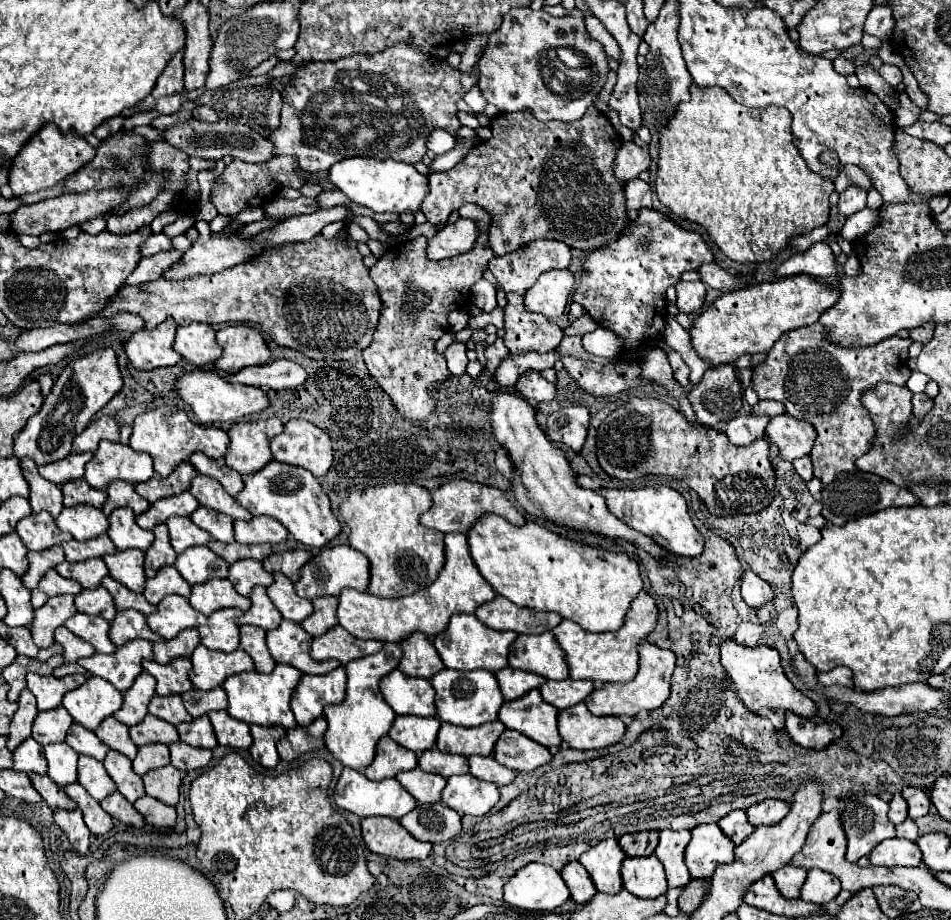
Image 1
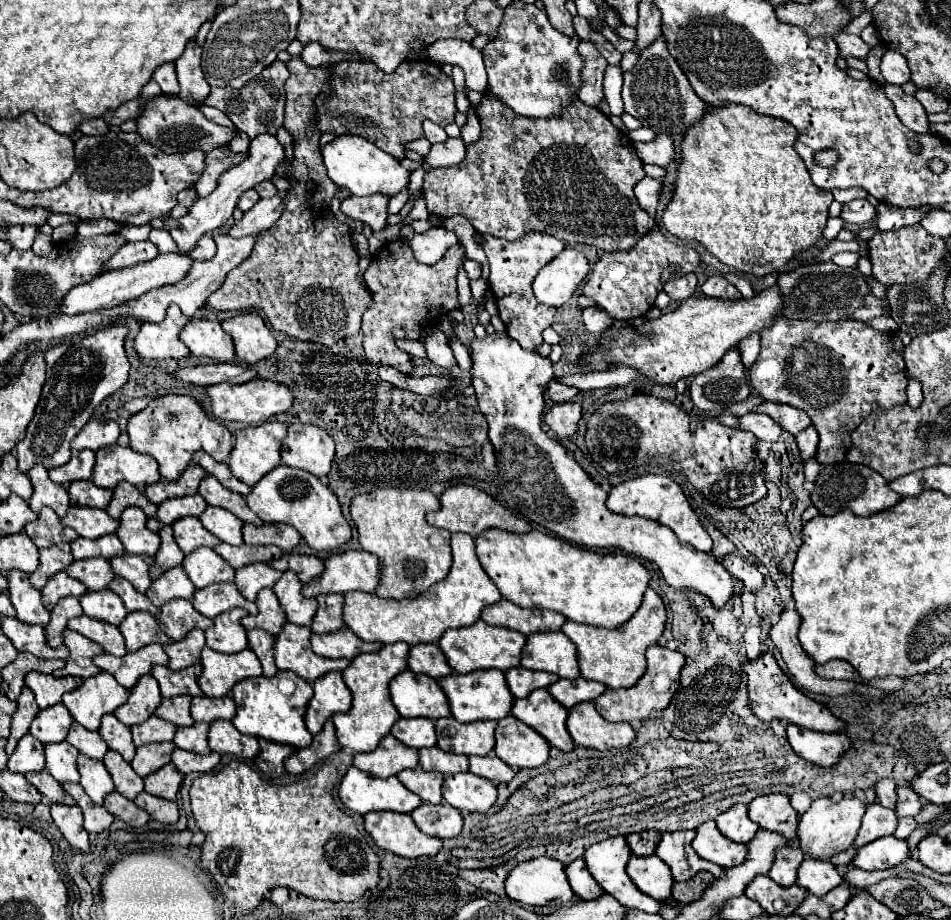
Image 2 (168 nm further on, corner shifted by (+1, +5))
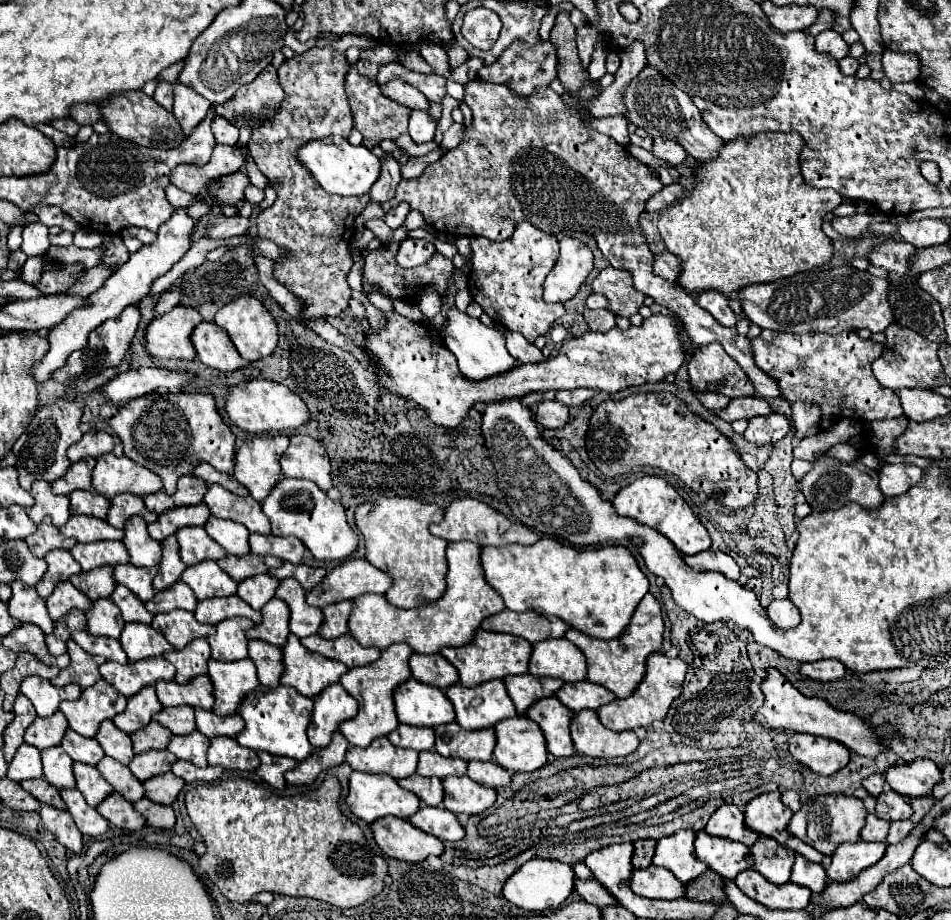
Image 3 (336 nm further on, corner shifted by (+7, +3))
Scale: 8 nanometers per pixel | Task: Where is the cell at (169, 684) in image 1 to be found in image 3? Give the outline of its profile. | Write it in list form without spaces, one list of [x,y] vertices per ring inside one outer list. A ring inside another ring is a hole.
[[[198,675],[190,683],[184,683],[184,685],[180,685],[176,681],[156,683],[156,693],[158,693],[160,703],[164,703],[164,707],[190,705],[190,707],[212,709],[212,705],[214,705],[212,685],[206,675]]]

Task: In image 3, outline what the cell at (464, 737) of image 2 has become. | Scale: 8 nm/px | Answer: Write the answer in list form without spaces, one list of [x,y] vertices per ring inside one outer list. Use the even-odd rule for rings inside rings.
[[[456,723],[436,725],[436,751],[444,757],[458,757],[464,761],[490,761],[492,749],[496,745],[494,729],[478,729],[466,731]]]

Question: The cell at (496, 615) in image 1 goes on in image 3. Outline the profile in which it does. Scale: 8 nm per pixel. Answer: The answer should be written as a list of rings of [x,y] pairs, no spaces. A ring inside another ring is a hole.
[[[504,609],[498,615],[490,615],[488,619],[484,619],[482,629],[518,635],[530,643],[536,643],[548,637],[564,637],[570,625],[562,619],[548,619],[536,611],[514,613],[510,609]]]

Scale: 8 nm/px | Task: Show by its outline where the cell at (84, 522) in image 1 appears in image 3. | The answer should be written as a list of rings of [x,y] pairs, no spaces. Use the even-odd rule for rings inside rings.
[[[72,515],[66,525],[60,527],[62,535],[66,537],[74,537],[80,543],[92,543],[92,541],[100,541],[100,539],[122,539],[124,531],[122,529],[114,529],[110,527],[106,521],[94,519],[90,515]]]

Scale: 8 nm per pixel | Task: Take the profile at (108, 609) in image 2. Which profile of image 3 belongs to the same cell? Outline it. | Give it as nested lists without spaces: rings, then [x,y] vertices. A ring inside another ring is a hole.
[[[96,599],[86,613],[86,629],[92,635],[104,635],[104,637],[114,637],[118,639],[124,627],[124,619],[118,611],[118,607],[110,599]]]

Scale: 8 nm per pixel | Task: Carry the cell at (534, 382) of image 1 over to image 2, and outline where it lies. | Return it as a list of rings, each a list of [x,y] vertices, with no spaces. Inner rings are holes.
[[[554,379],[548,383],[548,395],[550,395],[550,399],[552,399],[554,403],[570,401],[570,399],[574,399],[578,393],[580,393],[580,391],[578,391],[576,387],[568,387],[568,385],[564,385],[564,383],[560,383],[560,381],[554,381]]]

